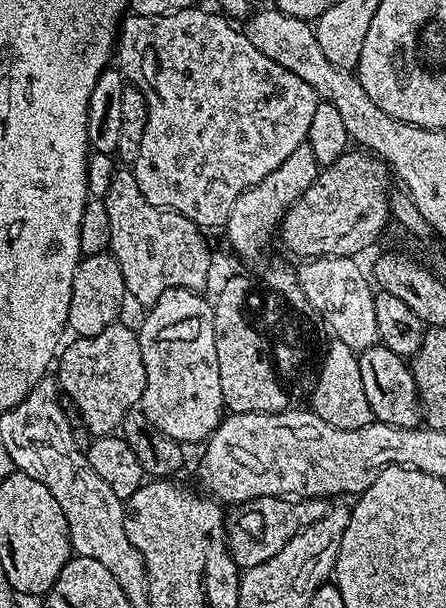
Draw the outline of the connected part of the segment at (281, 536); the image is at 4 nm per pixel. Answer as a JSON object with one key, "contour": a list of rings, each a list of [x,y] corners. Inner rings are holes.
{"contour":[[[273,495],[272,497],[256,497],[252,501],[244,501],[243,503],[233,504],[225,512],[226,517],[226,548],[230,551],[230,556],[234,558],[234,563],[239,569],[255,567],[264,561],[268,561],[272,557],[276,557],[276,553],[280,553],[280,549],[284,549],[284,545],[288,545],[288,541],[292,541],[292,537],[296,537],[296,533],[303,527],[312,525],[324,517],[328,510],[328,503],[325,498],[320,499],[300,499],[295,501],[290,497],[281,495]]]}

